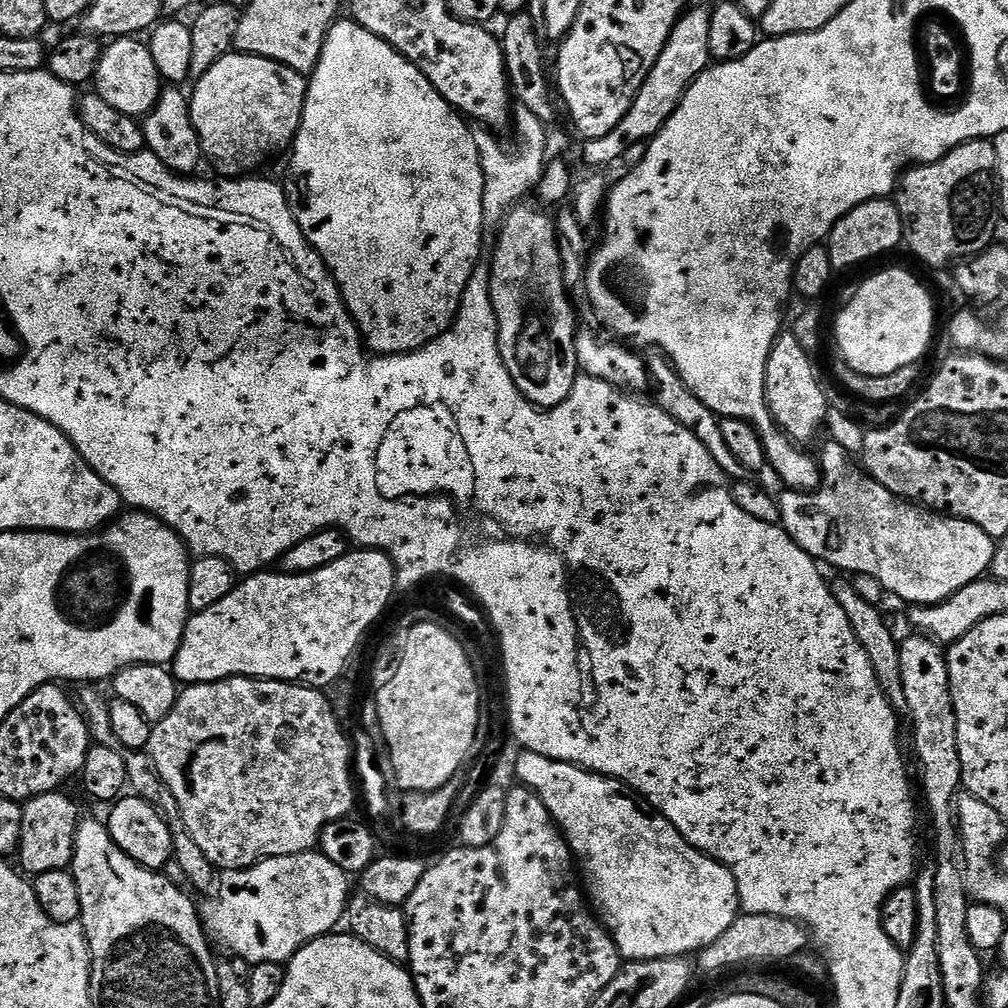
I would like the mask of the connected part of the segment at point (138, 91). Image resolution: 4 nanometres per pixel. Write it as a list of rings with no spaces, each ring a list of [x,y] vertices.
[[[116,38],[112,44],[100,54],[100,64],[94,77],[94,91],[114,110],[122,110],[122,114],[143,118],[160,101],[162,81],[158,74],[158,66],[154,66],[154,54],[150,54],[147,43],[140,38]]]

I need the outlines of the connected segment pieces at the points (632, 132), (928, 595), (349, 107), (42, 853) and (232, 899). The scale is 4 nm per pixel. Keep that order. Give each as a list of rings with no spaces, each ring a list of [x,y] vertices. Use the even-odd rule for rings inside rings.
[[[693,6],[680,17],[680,23],[674,26],[662,54],[658,54],[658,62],[654,62],[654,70],[646,78],[642,90],[634,98],[630,110],[626,110],[626,118],[606,134],[606,138],[584,140],[584,160],[593,164],[593,169],[604,170],[607,164],[616,164],[631,148],[647,145],[666,126],[670,114],[682,102],[690,85],[710,67],[710,18],[711,11],[706,7]]]
[[[833,439],[827,441],[828,445],[821,450],[818,455],[818,463],[822,473],[819,488],[811,492],[798,492],[795,490],[784,490],[779,493],[780,502],[780,522],[779,525],[784,529],[787,536],[796,543],[802,550],[806,550],[806,554],[810,554],[812,559],[821,565],[829,564],[832,568],[841,568],[844,572],[852,572],[856,576],[869,576],[874,578],[883,586],[885,593],[897,596],[900,600],[905,600],[905,605],[919,606],[922,604],[941,604],[943,600],[950,599],[958,590],[962,590],[962,586],[966,586],[970,582],[981,579],[991,569],[992,559],[996,553],[997,541],[990,535],[986,534],[986,530],[982,530],[982,526],[974,526],[974,522],[966,522],[959,520],[956,516],[946,516],[938,512],[931,511],[923,506],[917,506],[909,501],[901,500],[899,496],[895,496],[890,490],[886,490],[886,486],[882,486],[868,475],[859,463],[856,464],[850,453],[842,446],[838,446],[838,442]]]
[[[344,18],[337,19],[336,23],[332,25],[332,29],[328,32],[328,37],[322,48],[322,54],[316,63],[316,68],[310,73],[302,122],[295,140],[292,141],[288,158],[288,180],[285,179],[283,181],[284,193],[288,196],[288,205],[291,206],[294,218],[298,222],[302,234],[308,240],[308,245],[324,259],[324,264],[328,267],[328,273],[340,285],[340,295],[344,297],[344,305],[348,308],[348,315],[352,317],[352,321],[359,328],[367,351],[382,356],[401,356],[404,352],[417,352],[419,348],[424,348],[430,341],[437,340],[447,328],[452,327],[456,315],[460,313],[460,303],[464,297],[466,286],[472,277],[472,271],[475,270],[476,265],[481,263],[482,260],[480,247],[483,246],[484,235],[486,235],[484,211],[482,210],[482,186],[484,185],[484,179],[482,178],[482,162],[478,158],[478,142],[474,142],[474,131],[470,127],[469,121],[461,116],[455,108],[452,108],[450,102],[446,102],[446,98],[442,98],[442,94],[438,94],[438,90],[434,90],[434,86],[426,78],[426,74],[422,74],[422,70],[418,70],[418,66],[414,66],[402,53],[394,50],[394,46],[390,46],[382,38],[370,34],[370,30],[366,30],[361,24],[357,24],[355,20],[351,18],[345,18],[345,20]]]
[[[57,790],[23,801],[22,838],[18,857],[20,856],[21,864],[19,867],[29,877],[35,878],[54,870],[65,870],[71,865],[72,855],[76,853],[76,827],[80,825],[82,813],[76,809],[75,802],[70,797],[63,796],[64,794]]]
[[[319,850],[311,852],[303,852],[302,854],[290,854],[282,858],[270,858],[255,864],[253,868],[239,868],[236,872],[221,871],[218,876],[218,883],[215,885],[214,893],[216,897],[208,900],[199,909],[200,918],[204,926],[204,931],[217,945],[221,944],[225,948],[226,953],[231,954],[240,960],[244,960],[249,966],[253,964],[265,964],[266,962],[274,962],[275,964],[287,965],[288,961],[296,955],[296,951],[303,944],[309,944],[311,940],[316,940],[320,936],[329,935],[333,931],[332,928],[336,923],[343,921],[346,916],[346,909],[350,899],[350,891],[348,892],[349,873],[344,872],[338,866],[334,866],[334,862],[330,862],[330,858],[326,858]]]

